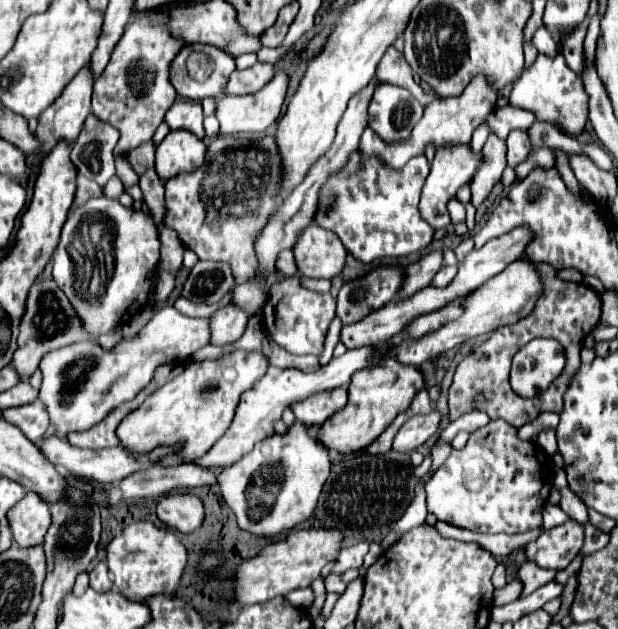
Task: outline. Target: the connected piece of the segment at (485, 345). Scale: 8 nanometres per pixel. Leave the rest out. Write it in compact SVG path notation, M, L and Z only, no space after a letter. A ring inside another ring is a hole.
M536 264L536 268L544 280L544 294L540 296L534 312L530 316L518 320L512 326L502 326L502 328L494 330L494 334L486 342L482 342L470 356L466 356L458 364L456 374L454 374L454 382L450 386L450 412L448 412L450 420L456 420L458 416L462 416L470 410L482 410L492 420L502 418L508 424L520 428L532 420L534 412L538 414L544 406L542 400L528 400L528 398L518 396L510 388L510 382L508 382L512 356L524 344L528 344L532 338L556 338L556 340L564 342L564 350L566 350L566 358L568 358L564 376L554 380L550 384L550 388L546 390L546 410L556 412L556 414L562 410L562 396L564 396L564 390L568 386L568 378L580 366L580 348L582 348L584 334L590 334L596 328L596 324L600 320L602 302L600 302L598 292L592 290L590 286L564 282L546 264ZM466 382L470 382L474 386L464 386Z

